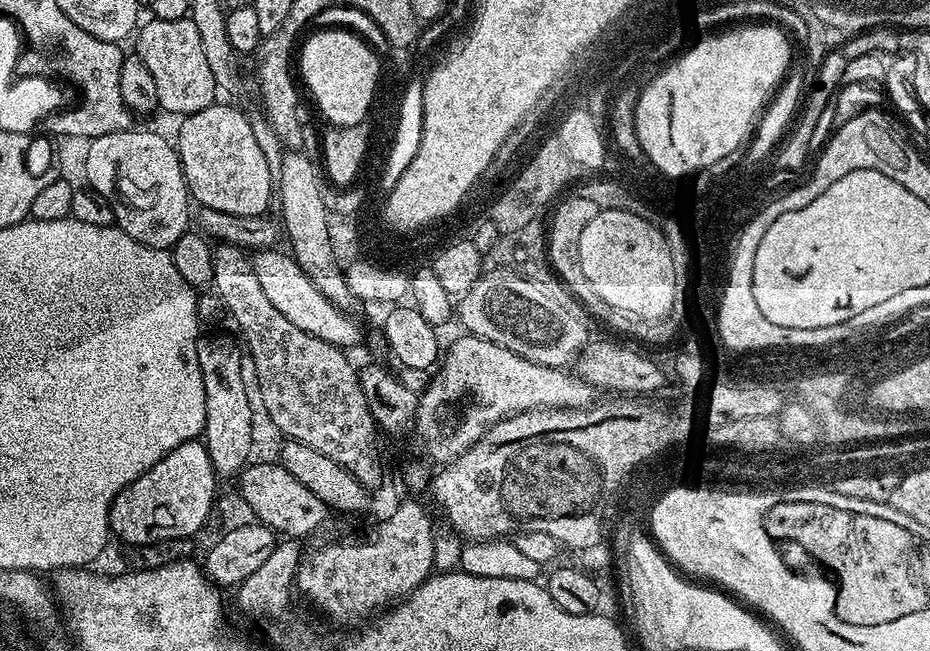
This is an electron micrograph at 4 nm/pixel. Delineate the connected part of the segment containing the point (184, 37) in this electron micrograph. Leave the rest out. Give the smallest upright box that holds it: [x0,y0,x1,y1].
[135,18,218,118]

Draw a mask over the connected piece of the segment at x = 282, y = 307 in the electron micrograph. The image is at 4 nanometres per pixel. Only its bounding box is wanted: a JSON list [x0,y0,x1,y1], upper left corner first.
[251,248,360,350]

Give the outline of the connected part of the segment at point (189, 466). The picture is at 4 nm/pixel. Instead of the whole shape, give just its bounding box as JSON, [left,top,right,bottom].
[108,439,218,546]

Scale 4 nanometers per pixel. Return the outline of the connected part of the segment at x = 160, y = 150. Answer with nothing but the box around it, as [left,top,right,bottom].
[86,128,190,249]

